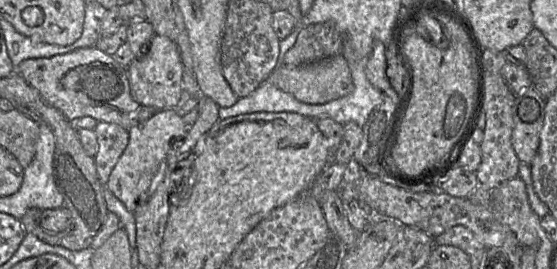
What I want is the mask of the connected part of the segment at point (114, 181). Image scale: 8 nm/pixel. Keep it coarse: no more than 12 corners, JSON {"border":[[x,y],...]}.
{"border":[[176,109],[129,130],[105,185],[129,212],[188,127]]}

